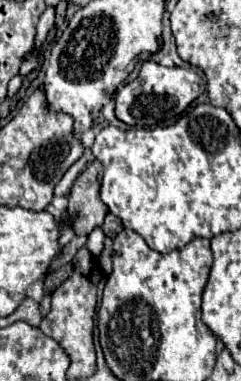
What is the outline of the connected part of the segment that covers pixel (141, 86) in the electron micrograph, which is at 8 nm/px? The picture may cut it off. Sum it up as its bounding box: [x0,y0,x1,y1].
[116,61,206,127]

